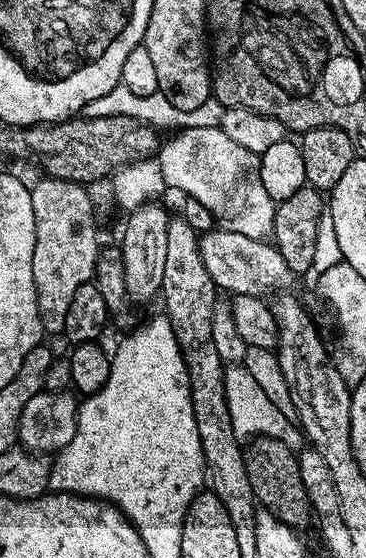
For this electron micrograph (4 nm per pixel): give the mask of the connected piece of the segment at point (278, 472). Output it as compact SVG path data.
M257 435L243 449L242 459L248 480L251 481L252 492L261 509L272 512L276 520L295 528L303 528L309 522L311 525L312 511L308 492L304 492L303 481L300 480L297 453L287 445L285 439Z

